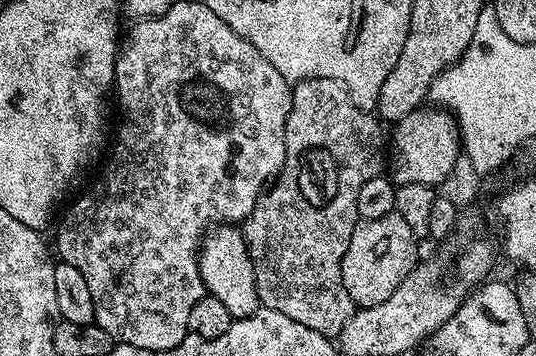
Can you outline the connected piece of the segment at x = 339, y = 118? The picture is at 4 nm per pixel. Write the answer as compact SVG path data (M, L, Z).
M302 79L292 87L292 104L286 121L286 161L284 167L271 186L260 196L254 209L242 224L244 240L254 265L256 288L260 294L261 308L286 313L286 317L298 321L298 325L306 325L306 329L314 329L314 333L322 333L329 337L339 336L341 329L346 325L346 321L350 321L354 304L350 293L346 293L346 285L342 285L342 257L346 257L346 245L350 245L350 233L354 233L357 223L361 220L358 213L358 193L361 191L362 185L366 185L366 181L370 181L370 177L381 174L382 168L380 166L383 163L385 166L386 163L386 155L384 159L384 131L380 126L382 126L381 120L365 108L354 105L354 101L348 96L347 89L336 79Z

